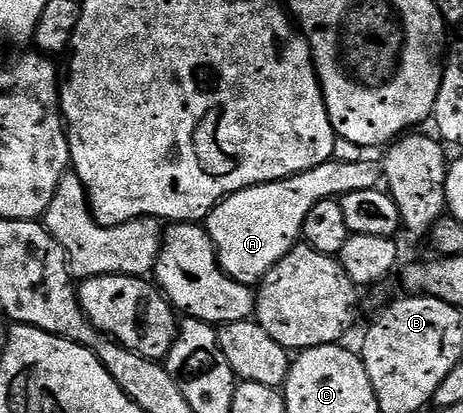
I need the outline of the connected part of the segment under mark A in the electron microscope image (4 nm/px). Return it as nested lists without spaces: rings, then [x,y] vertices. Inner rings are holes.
[[[331,158],[312,170],[304,170],[300,174],[276,182],[248,186],[244,190],[225,196],[204,221],[206,233],[210,236],[218,264],[224,270],[224,274],[241,284],[257,285],[262,277],[268,274],[268,270],[272,270],[272,266],[276,266],[276,262],[280,262],[280,258],[287,256],[302,240],[304,218],[308,218],[308,210],[312,210],[316,202],[341,198],[356,190],[372,190],[379,187],[383,179],[382,170],[375,161],[373,164],[372,160],[367,158],[360,162],[340,162]]]

